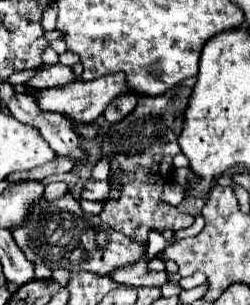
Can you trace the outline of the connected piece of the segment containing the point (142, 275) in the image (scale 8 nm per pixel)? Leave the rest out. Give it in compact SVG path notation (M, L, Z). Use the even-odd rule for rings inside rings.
M141 260L141 264L133 264L133 268L121 268L121 272L113 272L111 276L115 282L125 286L157 286L169 282L169 276L165 272L151 272L147 270L147 260Z

